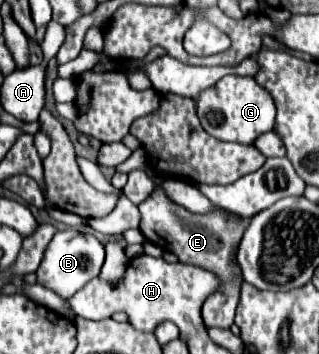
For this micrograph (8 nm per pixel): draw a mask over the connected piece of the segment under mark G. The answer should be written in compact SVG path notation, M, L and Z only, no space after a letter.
M224 76L214 86L206 88L198 100L198 118L208 134L224 142L252 144L260 134L274 128L276 106L272 96L268 96L250 76Z

